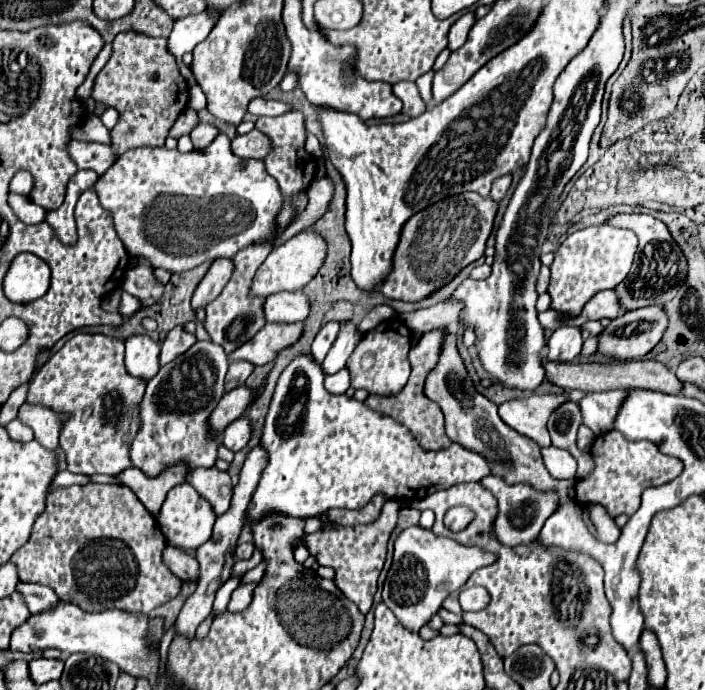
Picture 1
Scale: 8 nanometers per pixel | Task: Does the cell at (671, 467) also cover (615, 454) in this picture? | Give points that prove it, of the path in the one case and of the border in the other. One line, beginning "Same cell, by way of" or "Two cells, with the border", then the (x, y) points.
Same cell, by way of (643, 467)

